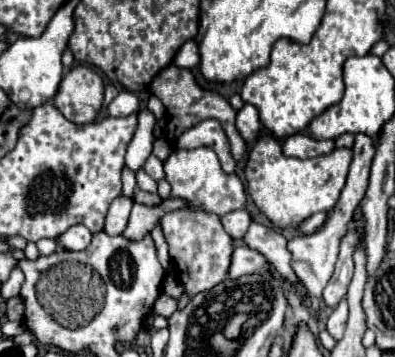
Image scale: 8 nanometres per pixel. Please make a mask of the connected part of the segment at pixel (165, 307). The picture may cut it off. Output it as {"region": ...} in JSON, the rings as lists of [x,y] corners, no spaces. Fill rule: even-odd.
{"region":[[[161,295],[161,297],[157,299],[157,303],[153,305],[153,311],[155,311],[157,315],[169,317],[169,315],[173,315],[173,311],[177,311],[177,299],[171,297],[171,295]]]}

